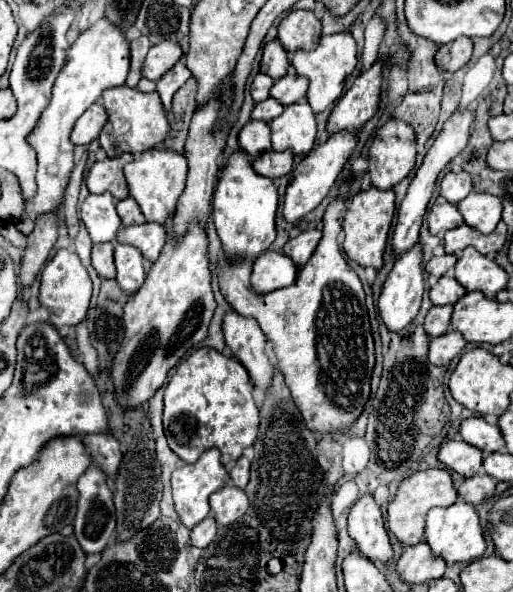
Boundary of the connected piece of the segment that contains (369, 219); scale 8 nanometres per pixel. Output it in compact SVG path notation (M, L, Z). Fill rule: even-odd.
M369 188L367 192L359 192L353 200L351 206L347 208L345 220L343 220L343 232L345 232L345 242L343 242L343 250L345 254L361 264L361 266L371 266L375 270L379 270L383 266L383 254L385 254L385 246L387 246L387 234L391 228L391 220L395 214L395 194L391 192L383 192L377 188Z

